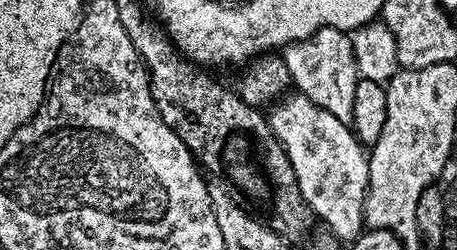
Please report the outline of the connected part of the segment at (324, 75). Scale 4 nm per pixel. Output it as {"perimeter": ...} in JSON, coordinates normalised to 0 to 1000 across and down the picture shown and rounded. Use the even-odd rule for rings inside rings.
{"perimeter":[[[702,116],[674,164],[650,164],[626,184],[619,232],[639,336],[656,384],[681,396],[681,412],[707,428],[707,444],[724,444],[733,476],[770,488],[786,296],[781,240],[772,216],[772,172],[757,120]]]}

